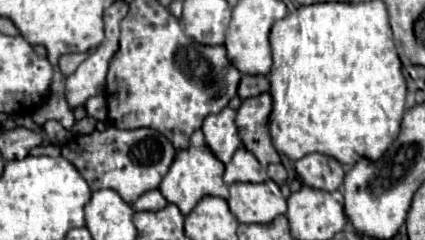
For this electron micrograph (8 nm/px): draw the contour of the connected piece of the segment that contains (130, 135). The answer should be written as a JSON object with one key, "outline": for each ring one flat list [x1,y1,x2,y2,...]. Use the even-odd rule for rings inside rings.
{"outline":[[110,126,104,132,94,130,86,136,74,136,62,146,62,156,78,168,90,190,112,188,120,194,120,198,124,198,124,202,132,204,144,192,158,188,174,160,174,146,164,134,152,128,120,130]]}

